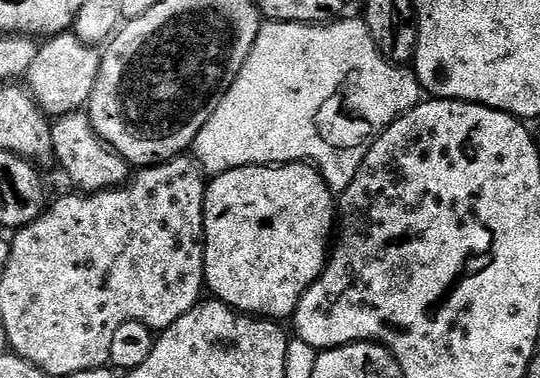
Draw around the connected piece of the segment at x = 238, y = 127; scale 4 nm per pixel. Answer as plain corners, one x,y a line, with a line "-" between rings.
356,18
356,20
345,22
344,44
327,44
324,40
316,40
313,44
303,44
302,41
296,40
299,38
300,32
301,29
297,25
287,24
281,20
261,23
258,30
258,38
250,50
246,62
242,62
242,70
238,70
238,78
234,78
234,82
230,86
230,90
226,90
222,102
218,102
214,114
210,114
206,126
202,126
202,130
198,130
196,135
194,159
209,177
222,174
231,168
254,166
255,164
266,164
269,166
274,164
310,164
322,174
322,178
328,184
328,189
333,194
342,193
346,190
346,186
350,186
350,182
354,182
354,174
358,174
358,166
362,166
362,158
366,158
366,154
370,154
370,146
374,146
377,138
398,117
403,116
405,112
409,112
411,108
421,103
422,89
419,80
416,79
415,71
408,66
391,64
385,58
378,50
378,46
374,46
374,38
370,38
370,30
363,18

